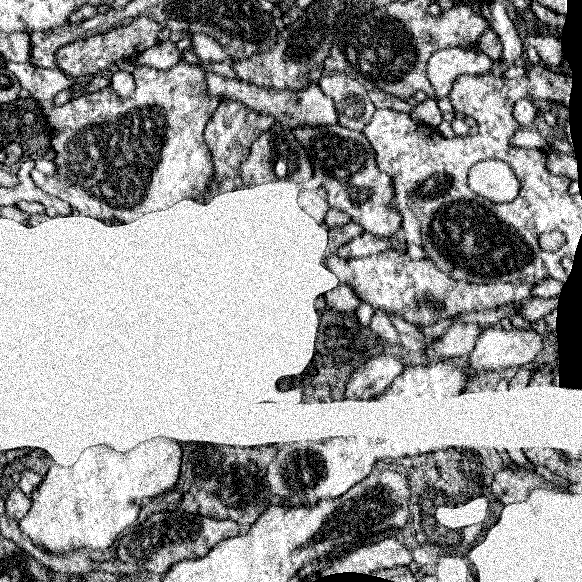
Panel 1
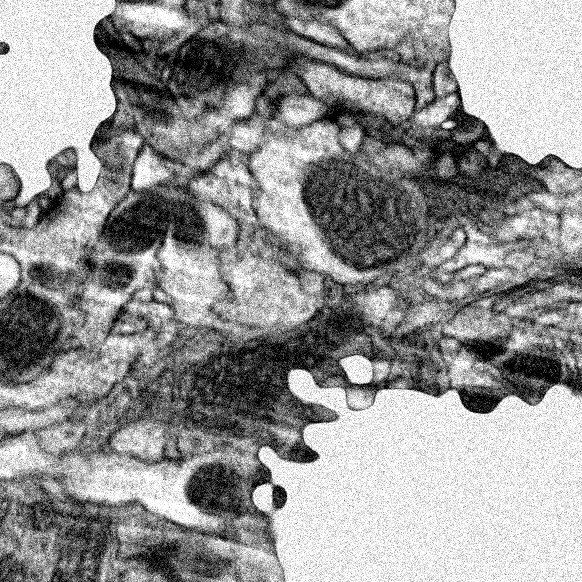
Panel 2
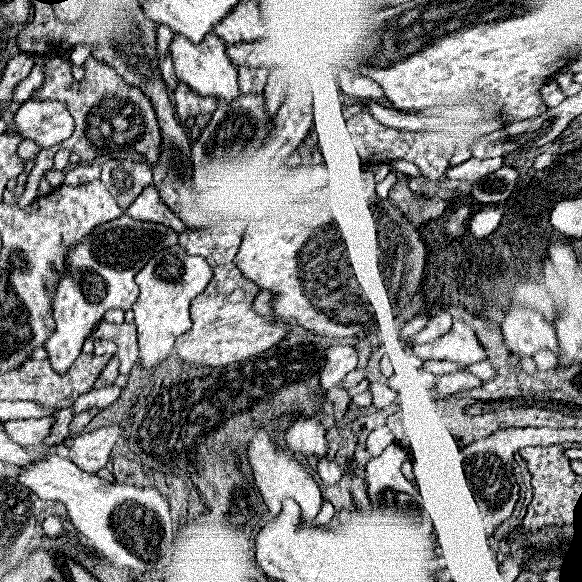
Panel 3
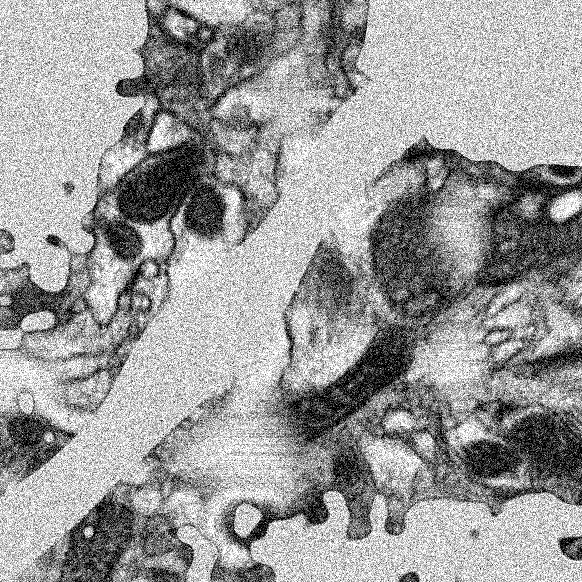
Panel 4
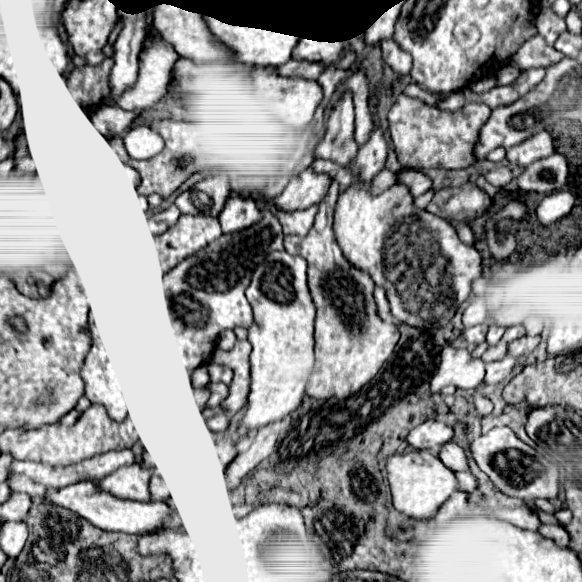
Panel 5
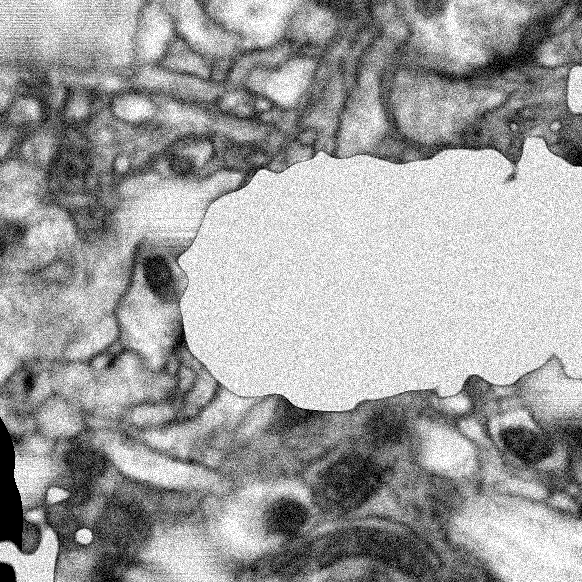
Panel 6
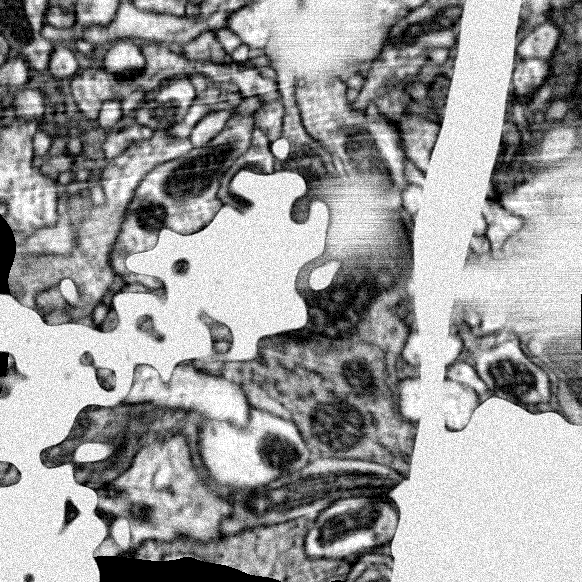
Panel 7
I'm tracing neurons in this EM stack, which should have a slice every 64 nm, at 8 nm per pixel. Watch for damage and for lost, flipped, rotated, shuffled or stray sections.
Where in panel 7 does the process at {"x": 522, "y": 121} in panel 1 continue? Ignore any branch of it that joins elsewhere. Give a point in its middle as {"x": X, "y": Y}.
{"x": 29, "y": 105}

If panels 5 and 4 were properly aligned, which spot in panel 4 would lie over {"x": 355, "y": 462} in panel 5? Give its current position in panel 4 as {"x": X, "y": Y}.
{"x": 338, "y": 446}

